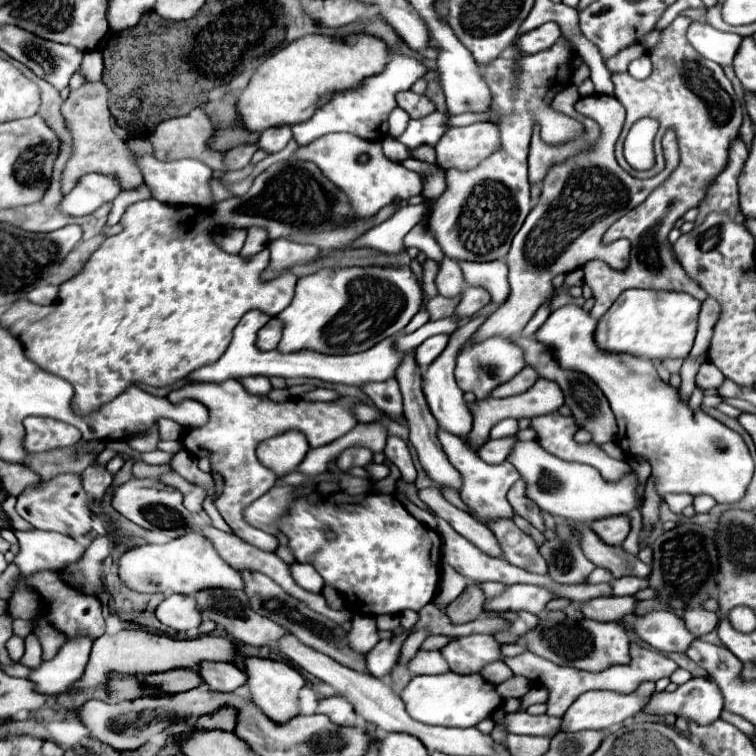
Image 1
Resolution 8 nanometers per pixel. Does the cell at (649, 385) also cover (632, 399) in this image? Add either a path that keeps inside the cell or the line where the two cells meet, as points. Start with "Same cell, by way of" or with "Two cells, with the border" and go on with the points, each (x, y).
Same cell, by way of (639, 390)

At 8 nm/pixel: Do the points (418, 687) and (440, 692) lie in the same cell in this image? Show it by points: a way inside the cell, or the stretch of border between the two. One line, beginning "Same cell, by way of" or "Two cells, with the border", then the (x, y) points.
Same cell, by way of (428, 691)

